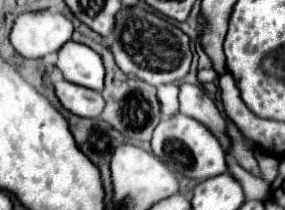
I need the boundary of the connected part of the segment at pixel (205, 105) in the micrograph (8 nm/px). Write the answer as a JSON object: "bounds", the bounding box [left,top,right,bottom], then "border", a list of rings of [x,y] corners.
{"bounds":[179,84,229,148],"border":[[[179,84],[179,112],[205,124],[217,136],[223,148],[229,146],[229,138],[225,136],[225,118],[199,84]]]}

